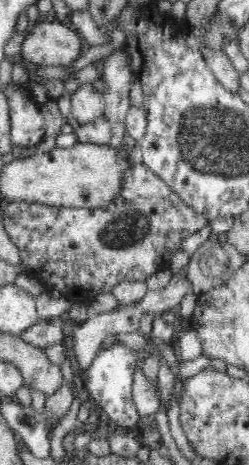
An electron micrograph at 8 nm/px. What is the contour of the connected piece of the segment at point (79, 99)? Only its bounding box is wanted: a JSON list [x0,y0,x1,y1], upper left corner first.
[71,83,106,125]

